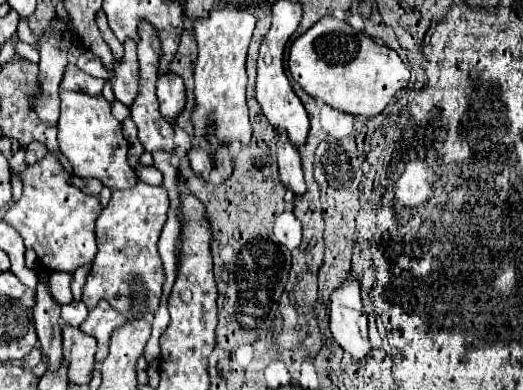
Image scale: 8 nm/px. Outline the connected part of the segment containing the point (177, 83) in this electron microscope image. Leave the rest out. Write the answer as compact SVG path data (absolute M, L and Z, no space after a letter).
M164 73L158 77L158 101L160 101L160 113L166 119L174 119L184 103L186 103L186 95L184 95L184 83L182 77L178 77L176 73Z

